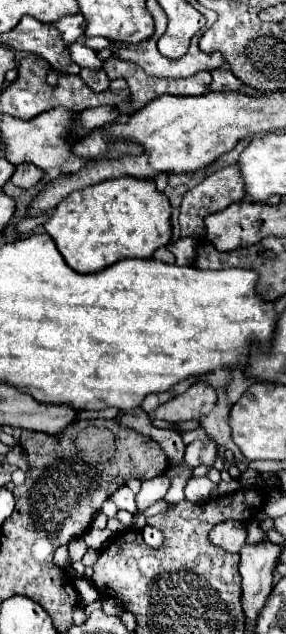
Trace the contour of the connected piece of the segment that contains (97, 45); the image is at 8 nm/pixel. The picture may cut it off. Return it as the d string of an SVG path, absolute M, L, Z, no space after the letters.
M92 37L86 39L85 46L95 51L100 51L104 48L112 49L114 44L110 39L105 37Z

